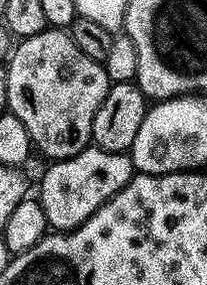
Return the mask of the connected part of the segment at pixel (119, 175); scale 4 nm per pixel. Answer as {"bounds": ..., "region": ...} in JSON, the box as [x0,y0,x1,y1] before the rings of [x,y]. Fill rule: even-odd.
{"bounds":[38,148,134,232],"region":[[[89,148],[69,158],[53,161],[52,166],[40,178],[40,194],[38,201],[42,204],[42,212],[46,212],[49,227],[56,232],[76,230],[106,200],[110,200],[120,189],[132,179],[134,167],[127,153],[119,154],[99,148]]]}

